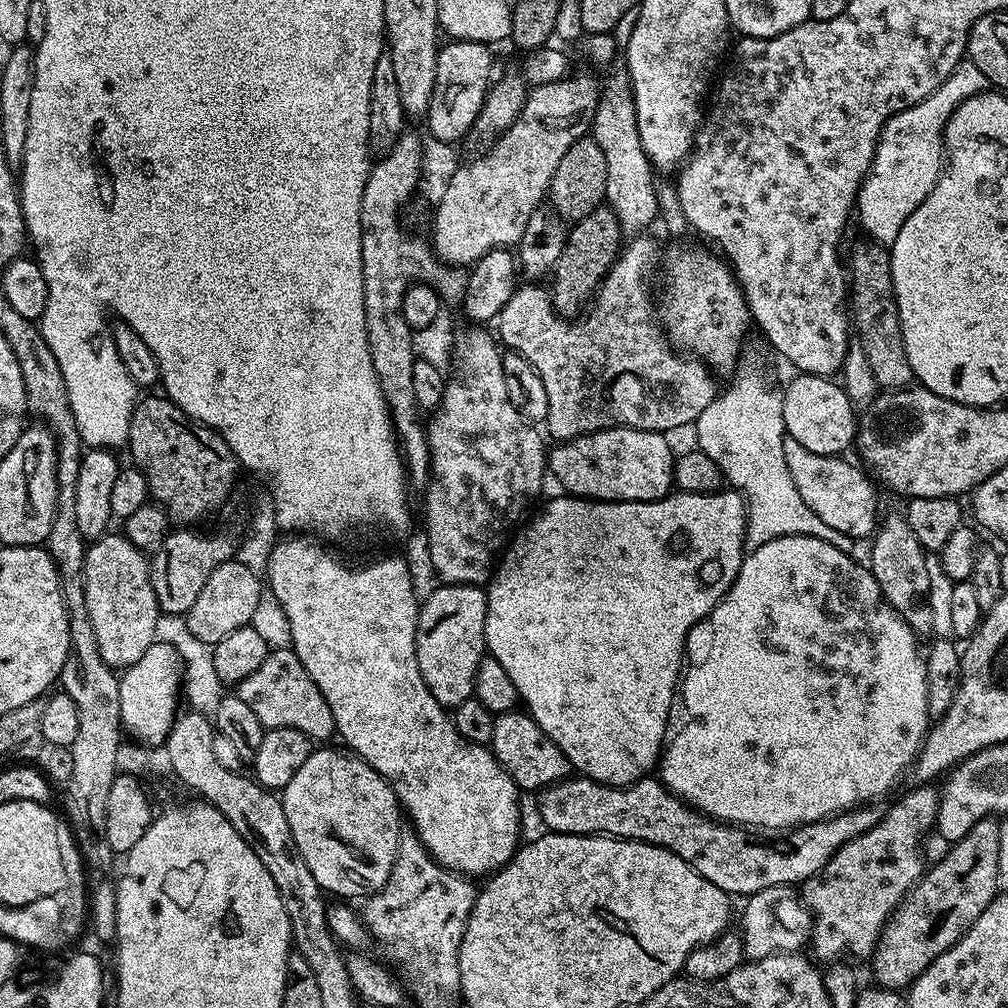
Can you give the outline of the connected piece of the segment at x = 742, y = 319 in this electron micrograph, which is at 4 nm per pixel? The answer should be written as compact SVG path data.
M680 242L677 248L672 248L662 260L662 272L664 268L664 293L659 293L658 296L658 323L664 330L664 335L670 341L671 347L679 350L684 354L691 354L697 360L703 360L705 365L713 373L721 374L720 372L726 372L726 374L732 374L736 369L736 363L739 360L740 347L743 346L743 342L747 339L750 333L750 313L748 310L748 303L744 297L744 292L740 288L739 282L736 280L736 274L732 271L727 259L721 258L711 247L705 246L703 243L700 244L682 244L686 242Z

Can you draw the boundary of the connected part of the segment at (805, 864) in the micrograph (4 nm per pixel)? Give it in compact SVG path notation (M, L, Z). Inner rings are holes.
M587 778L572 779L558 780L539 793L540 820L549 833L599 834L657 844L698 870L702 878L714 882L718 890L739 898L750 897L770 886L803 885L823 870L838 849L856 836L866 834L882 815L876 806L861 806L829 816L827 820L787 829L786 834L773 835L776 836L773 840L759 840L756 837L759 835L743 826L722 824L696 811L656 778L645 778L627 786L600 784Z

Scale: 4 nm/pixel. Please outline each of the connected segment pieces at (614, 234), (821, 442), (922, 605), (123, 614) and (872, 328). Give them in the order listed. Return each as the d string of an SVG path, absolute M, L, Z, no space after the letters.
M608 206L595 208L586 218L575 221L567 229L568 240L564 243L562 258L556 263L551 277L550 295L552 307L565 318L576 318L589 307L596 289L612 269L612 263L622 251L622 231L619 220Z
M796 374L793 377L788 388L783 389L782 415L785 418L785 433L802 442L806 450L814 450L814 454L839 456L847 453L847 448L851 444L853 447L858 436L858 412L852 399L835 379L807 374Z
M886 515L879 521L878 527L871 537L872 564L870 571L873 578L878 582L886 602L901 616L915 632L917 637L931 637L933 615L931 613L928 595L930 594L930 576L926 570L927 555L924 547L914 538L914 530L910 530L908 521L903 515Z
M105 534L98 540L93 540L87 545L84 554L84 593L86 594L86 610L90 614L90 623L94 626L94 638L98 638L98 654L102 654L102 662L109 664L113 670L123 670L130 667L134 662L138 662L138 658L142 658L142 654L146 654L146 650L150 650L150 646L157 643L156 627L160 624L162 613L158 606L158 598L154 594L154 586L150 578L150 560L145 553L138 550L138 546L134 546L134 542L130 542L123 534Z
M867 243L853 250L852 268L850 264L850 308L854 315L854 328L860 331L858 346L866 350L877 385L884 390L899 390L909 387L914 377L902 338L898 302L894 294L892 257L885 245Z

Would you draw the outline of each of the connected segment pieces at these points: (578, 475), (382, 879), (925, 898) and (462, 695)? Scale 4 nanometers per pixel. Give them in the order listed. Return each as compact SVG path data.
M604 428L574 440L565 440L547 453L547 471L561 484L565 493L585 500L661 500L673 491L672 465L674 451L663 432L637 428Z
M320 746L313 750L310 758L302 762L298 774L294 774L294 778L290 778L288 785L282 789L286 822L290 822L290 834L294 834L294 842L302 858L306 858L310 874L314 874L318 886L325 893L332 895L333 892L336 898L367 898L382 890L390 878L402 831L400 801L384 777L376 773L365 760L351 751L339 752L336 748L328 747L332 746Z
M989 818L978 822L961 840L949 847L942 862L931 865L892 913L876 951L870 957L872 976L881 988L904 990L950 946L954 946L978 922L982 910L1001 891L998 870L1000 824Z
M443 584L434 589L428 597L423 597L420 613L416 619L416 653L418 654L418 670L422 674L422 678L426 682L426 686L430 690L430 694L434 694L434 698L441 704L445 710L454 710L462 702L473 699L474 696L474 678L481 660L486 655L484 646L484 619L486 618L486 606L488 605L488 594L483 587L474 584Z

